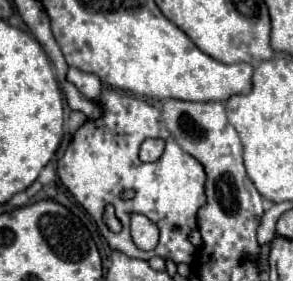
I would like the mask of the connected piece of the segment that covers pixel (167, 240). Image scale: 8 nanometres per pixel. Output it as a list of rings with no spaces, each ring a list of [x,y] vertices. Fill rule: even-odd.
[[[103,88],[99,96],[99,106],[103,106],[103,114],[97,120],[87,120],[77,132],[75,140],[65,150],[63,158],[59,160],[57,174],[63,182],[63,186],[73,194],[73,198],[93,216],[97,222],[101,234],[109,242],[113,250],[119,250],[131,258],[151,260],[153,256],[161,256],[163,260],[173,260],[175,264],[193,264],[195,262],[195,246],[189,242],[189,234],[193,230],[199,230],[199,222],[195,220],[199,208],[203,206],[203,184],[207,180],[207,174],[203,172],[203,166],[193,156],[187,156],[179,144],[175,144],[175,138],[167,128],[163,128],[161,112],[153,108],[149,102],[119,94],[113,88]],[[145,138],[163,138],[165,140],[165,152],[157,162],[143,164],[139,160],[139,146]],[[133,188],[135,198],[123,200],[121,192]],[[107,204],[115,206],[117,218],[123,224],[121,234],[113,234],[103,222],[103,208]],[[133,212],[145,214],[151,222],[157,224],[161,238],[155,250],[143,252],[139,250],[129,234],[129,218]]]

